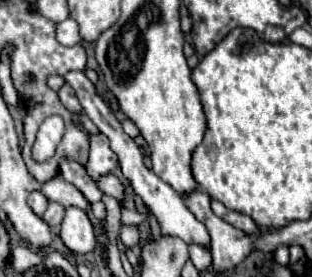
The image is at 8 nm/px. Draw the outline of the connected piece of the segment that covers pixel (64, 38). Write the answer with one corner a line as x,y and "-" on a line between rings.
65,19
57,25
57,41
61,45
75,45
75,43
81,43
81,35
79,35
79,27
77,27
77,21
75,19

